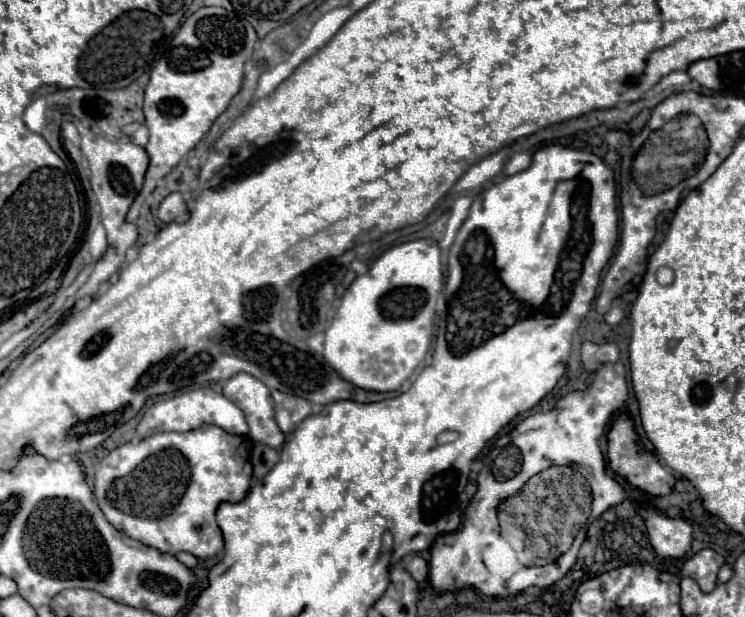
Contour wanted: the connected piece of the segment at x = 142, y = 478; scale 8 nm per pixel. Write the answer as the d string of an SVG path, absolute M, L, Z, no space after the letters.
M203 424L195 430L189 430L189 432L161 432L161 434L153 434L141 442L127 442L115 450L111 450L103 462L99 464L97 472L95 472L95 488L93 488L93 494L95 494L95 500L101 508L101 512L105 514L105 518L121 532L125 532L127 536L147 544L147 546L153 546L161 552L167 552L167 554L177 554L177 552L189 552L193 554L195 558L213 558L217 552L223 550L223 536L221 536L221 530L215 522L215 510L217 506L223 502L223 500L233 500L233 502L239 502L245 498L245 494L249 492L249 484L251 484L251 460L249 460L249 452L251 452L251 438L249 436L239 436L239 434L229 434L225 432L223 428L219 426L213 426L213 424Z

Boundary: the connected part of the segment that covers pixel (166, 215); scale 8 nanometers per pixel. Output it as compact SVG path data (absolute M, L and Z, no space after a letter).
M175 192L175 194L169 194L161 206L159 206L159 214L161 222L165 224L171 224L171 222L185 222L189 218L189 210L187 210L187 204L185 204L185 196Z

